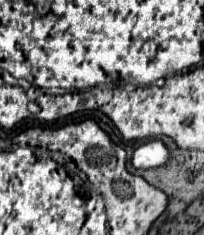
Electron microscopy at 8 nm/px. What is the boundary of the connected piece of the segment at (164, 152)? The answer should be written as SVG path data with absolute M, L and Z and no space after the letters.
M148 141L144 145L140 145L134 153L132 153L132 165L136 169L154 169L154 167L162 167L164 163L168 163L170 159L170 149L160 141Z

